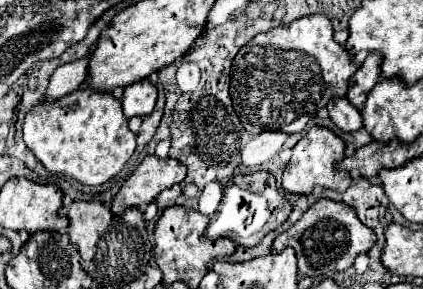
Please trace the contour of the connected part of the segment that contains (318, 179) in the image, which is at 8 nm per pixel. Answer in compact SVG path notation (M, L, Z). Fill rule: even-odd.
M313 126L293 148L293 156L283 172L283 190L293 194L311 194L319 186L343 192L351 184L349 172L337 168L337 162L343 158L345 158L345 142L329 128Z

